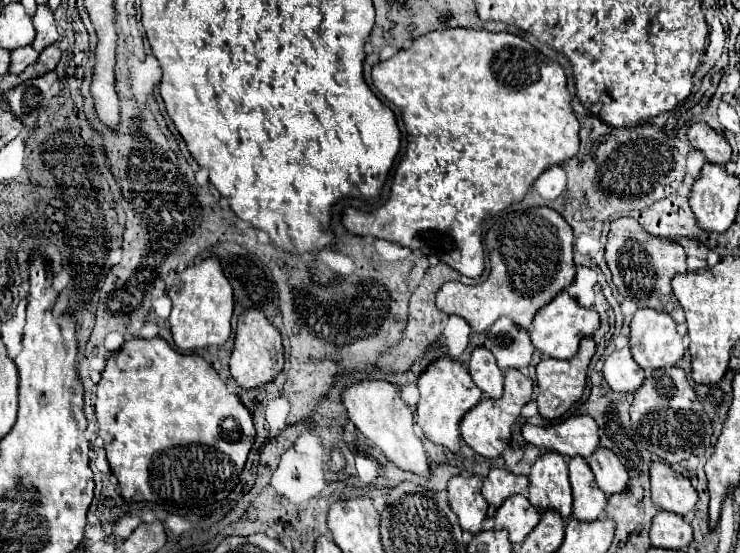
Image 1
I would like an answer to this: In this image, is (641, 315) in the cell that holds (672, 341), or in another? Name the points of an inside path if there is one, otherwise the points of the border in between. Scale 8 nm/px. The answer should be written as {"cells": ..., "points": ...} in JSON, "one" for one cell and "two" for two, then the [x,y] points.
{"cells":"one","points":[[653,331]]}

